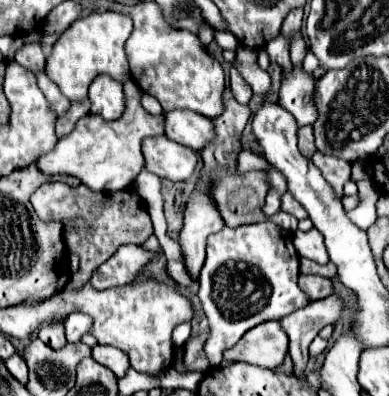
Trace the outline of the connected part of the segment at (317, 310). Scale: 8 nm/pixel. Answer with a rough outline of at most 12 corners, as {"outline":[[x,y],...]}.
{"outline":[[328,296],[280,320],[294,374],[304,376],[308,346],[342,314]]}

